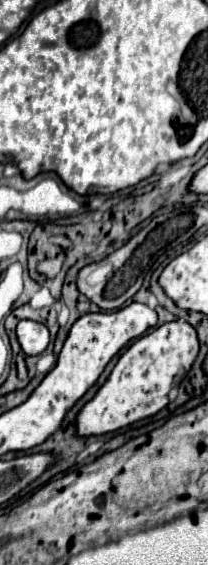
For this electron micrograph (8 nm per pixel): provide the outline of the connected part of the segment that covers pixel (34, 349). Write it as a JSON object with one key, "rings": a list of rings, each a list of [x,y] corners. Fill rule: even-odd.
{"rings":[[[19,321],[17,339],[25,355],[41,355],[49,345],[49,331],[37,321]]]}

